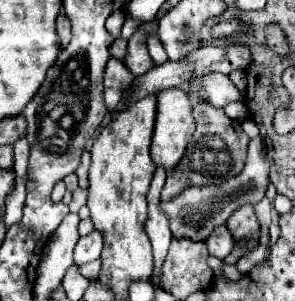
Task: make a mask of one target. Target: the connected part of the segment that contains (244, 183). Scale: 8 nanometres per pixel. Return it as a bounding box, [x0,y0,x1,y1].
[160,137,270,241]

